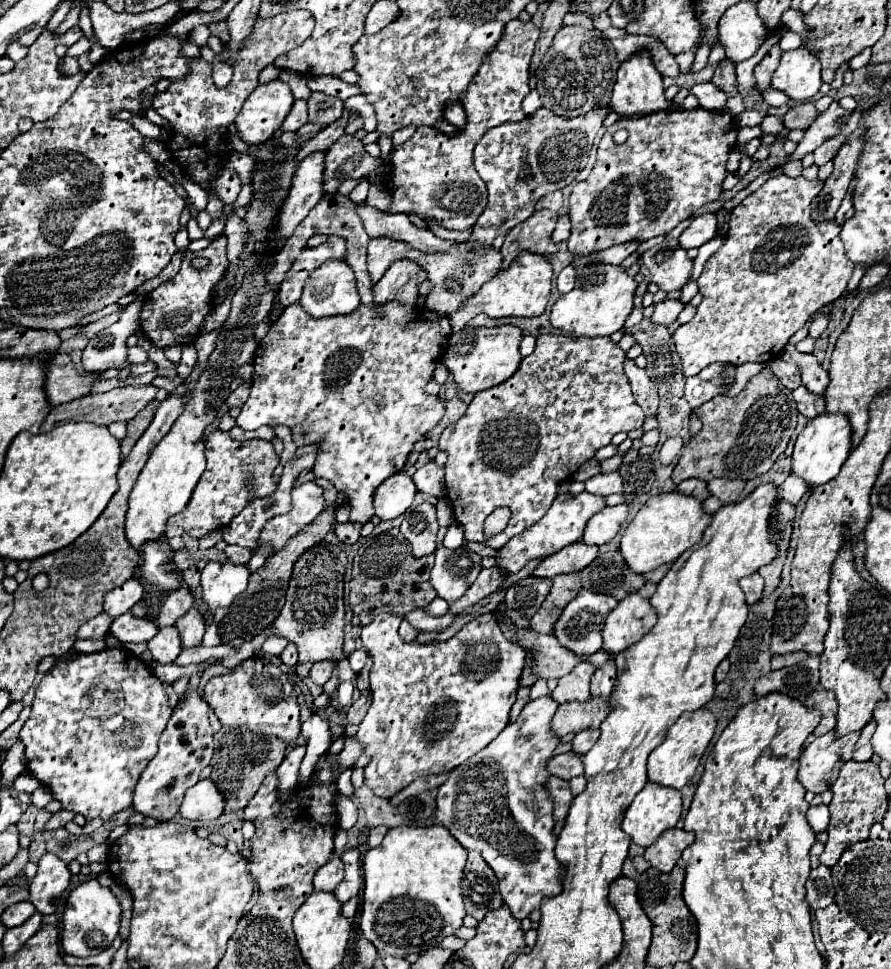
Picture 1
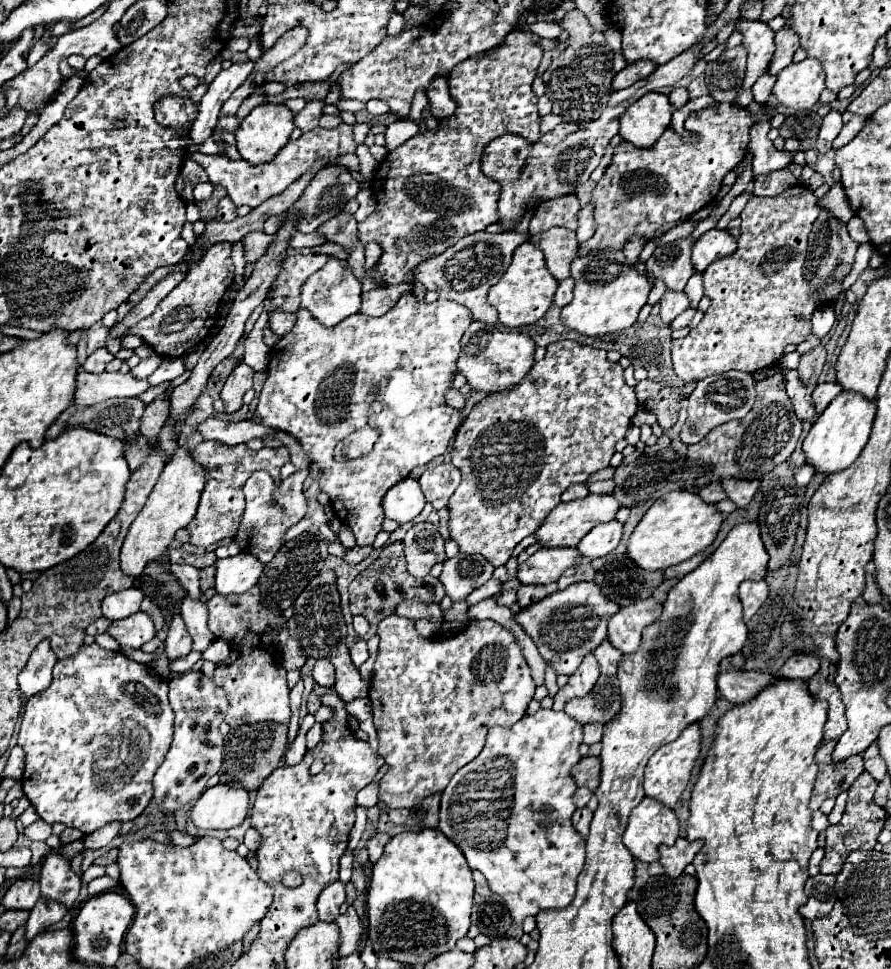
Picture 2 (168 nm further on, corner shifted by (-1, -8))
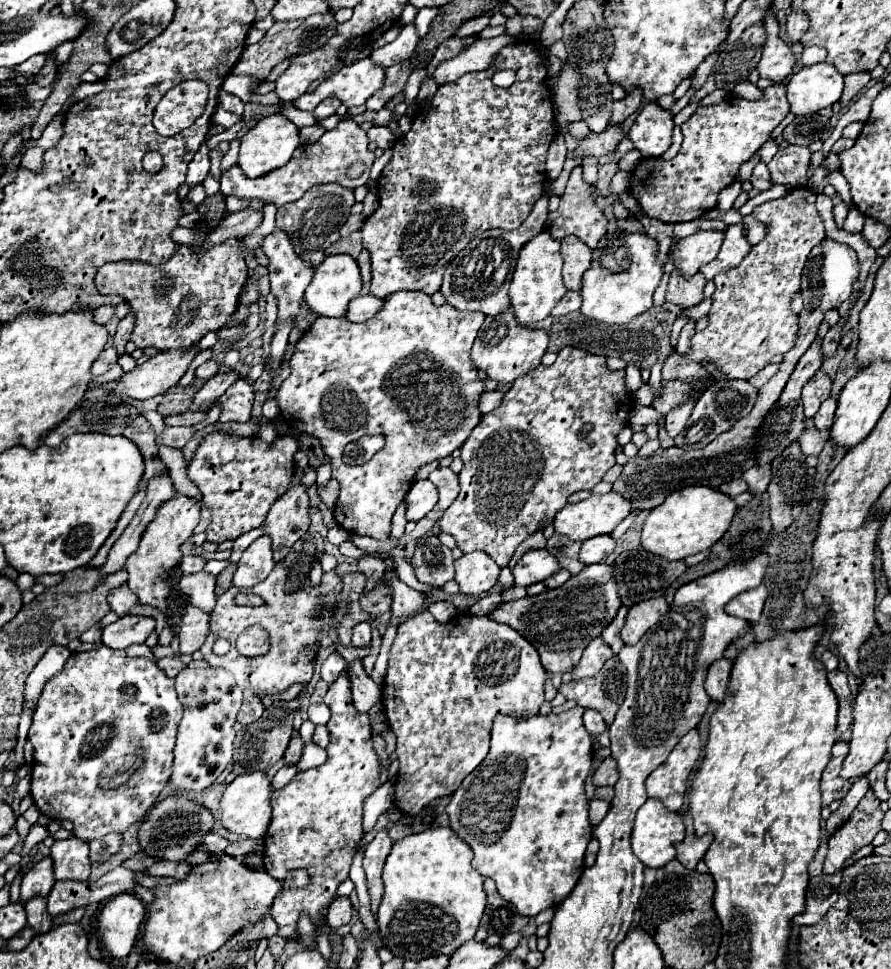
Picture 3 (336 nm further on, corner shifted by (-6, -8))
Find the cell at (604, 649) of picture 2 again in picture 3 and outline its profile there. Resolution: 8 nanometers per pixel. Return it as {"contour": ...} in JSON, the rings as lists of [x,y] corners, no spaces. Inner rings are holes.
{"contour":[[[622,606],[622,608],[618,610],[616,618],[610,622],[610,626],[608,626],[608,628],[604,630],[604,634],[602,634],[604,642],[612,648],[612,656],[618,656],[620,648],[624,646],[624,642],[622,642],[622,638],[620,638],[620,628],[622,628],[622,624],[624,624],[626,612],[628,612],[628,608],[626,608],[626,606]]]}

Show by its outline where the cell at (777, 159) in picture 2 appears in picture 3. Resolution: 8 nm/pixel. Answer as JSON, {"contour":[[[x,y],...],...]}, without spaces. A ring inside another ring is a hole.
{"contour":[[[789,145],[786,149],[778,150],[776,156],[768,162],[772,182],[784,184],[788,188],[806,186],[808,168],[810,168],[810,150],[800,145]]]}

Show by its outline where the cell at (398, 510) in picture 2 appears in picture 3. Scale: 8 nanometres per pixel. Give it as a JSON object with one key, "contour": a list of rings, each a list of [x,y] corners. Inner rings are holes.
{"contour":[[[416,480],[408,490],[404,502],[406,502],[406,520],[418,522],[436,506],[438,490],[430,480]]]}

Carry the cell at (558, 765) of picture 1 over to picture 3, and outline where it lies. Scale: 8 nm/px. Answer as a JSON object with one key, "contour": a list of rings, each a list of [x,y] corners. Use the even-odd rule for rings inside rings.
{"contour":[[[614,758],[602,760],[602,764],[598,766],[598,770],[592,776],[592,784],[594,786],[614,786],[616,780],[618,780],[618,770],[616,770]]]}

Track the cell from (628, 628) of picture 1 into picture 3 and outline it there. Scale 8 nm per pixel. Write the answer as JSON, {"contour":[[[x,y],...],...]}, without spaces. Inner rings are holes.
{"contour":[[[664,598],[644,600],[644,602],[632,606],[632,608],[628,610],[628,618],[626,618],[624,628],[622,628],[622,632],[620,632],[624,644],[628,644],[628,646],[636,644],[636,642],[644,636],[644,632],[646,632],[648,628],[652,628],[652,626],[660,620],[660,616],[662,616],[666,610],[668,610],[668,604],[666,604]]]}

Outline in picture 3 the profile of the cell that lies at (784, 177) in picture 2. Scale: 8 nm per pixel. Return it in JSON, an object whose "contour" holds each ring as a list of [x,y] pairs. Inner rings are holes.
{"contour":[[[758,162],[758,164],[756,164],[750,182],[752,182],[752,186],[754,186],[756,190],[760,190],[760,192],[762,192],[762,190],[770,190],[770,188],[774,186],[772,180],[770,180],[770,172],[768,172],[768,168],[766,168],[764,162]]]}

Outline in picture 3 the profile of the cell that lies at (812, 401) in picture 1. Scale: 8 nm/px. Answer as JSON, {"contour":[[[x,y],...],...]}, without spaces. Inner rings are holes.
{"contour":[[[818,370],[806,384],[802,390],[802,404],[804,404],[804,416],[812,418],[820,404],[830,396],[830,386],[832,380],[828,378],[828,374],[824,370]]]}

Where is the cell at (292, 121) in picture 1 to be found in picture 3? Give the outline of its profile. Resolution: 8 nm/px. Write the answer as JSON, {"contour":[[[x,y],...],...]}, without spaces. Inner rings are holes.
{"contour":[[[326,98],[326,100],[320,102],[320,106],[316,106],[316,110],[314,110],[316,122],[322,122],[324,118],[336,114],[338,108],[340,108],[340,100],[338,100],[338,98]]]}

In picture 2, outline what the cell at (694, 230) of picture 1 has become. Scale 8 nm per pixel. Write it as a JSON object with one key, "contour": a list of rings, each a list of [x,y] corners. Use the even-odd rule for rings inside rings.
{"contour":[[[709,230],[693,246],[693,266],[697,272],[705,272],[709,264],[733,254],[735,248],[737,240],[727,230]]]}

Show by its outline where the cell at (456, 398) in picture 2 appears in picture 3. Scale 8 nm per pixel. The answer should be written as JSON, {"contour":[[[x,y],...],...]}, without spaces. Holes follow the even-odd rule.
{"contour":[[[494,390],[494,392],[484,392],[484,394],[480,396],[480,412],[482,412],[482,414],[492,412],[492,410],[500,404],[500,400],[502,400],[502,392],[498,392],[498,390]]]}

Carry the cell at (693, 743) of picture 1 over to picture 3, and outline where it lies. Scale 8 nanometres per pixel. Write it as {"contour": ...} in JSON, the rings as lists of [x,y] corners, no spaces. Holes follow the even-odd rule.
{"contour":[[[690,730],[680,738],[676,748],[670,752],[664,764],[660,764],[648,778],[648,796],[660,800],[668,810],[678,812],[682,806],[682,796],[686,792],[686,782],[696,762],[700,760],[700,736],[698,730]]]}

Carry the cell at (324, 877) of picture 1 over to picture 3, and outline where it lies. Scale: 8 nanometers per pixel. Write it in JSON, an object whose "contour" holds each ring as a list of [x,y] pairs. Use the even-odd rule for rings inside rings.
{"contour":[[[348,896],[336,898],[328,908],[326,920],[328,920],[328,926],[332,926],[332,928],[340,928],[340,926],[348,924],[352,920],[352,902],[350,902],[350,898]]]}

